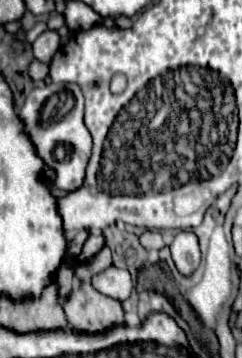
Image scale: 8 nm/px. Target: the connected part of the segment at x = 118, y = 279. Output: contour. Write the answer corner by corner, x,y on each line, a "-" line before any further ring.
108,266
106,270
92,276
92,284
98,292
110,294
116,300
126,300
132,292
132,278
128,270

